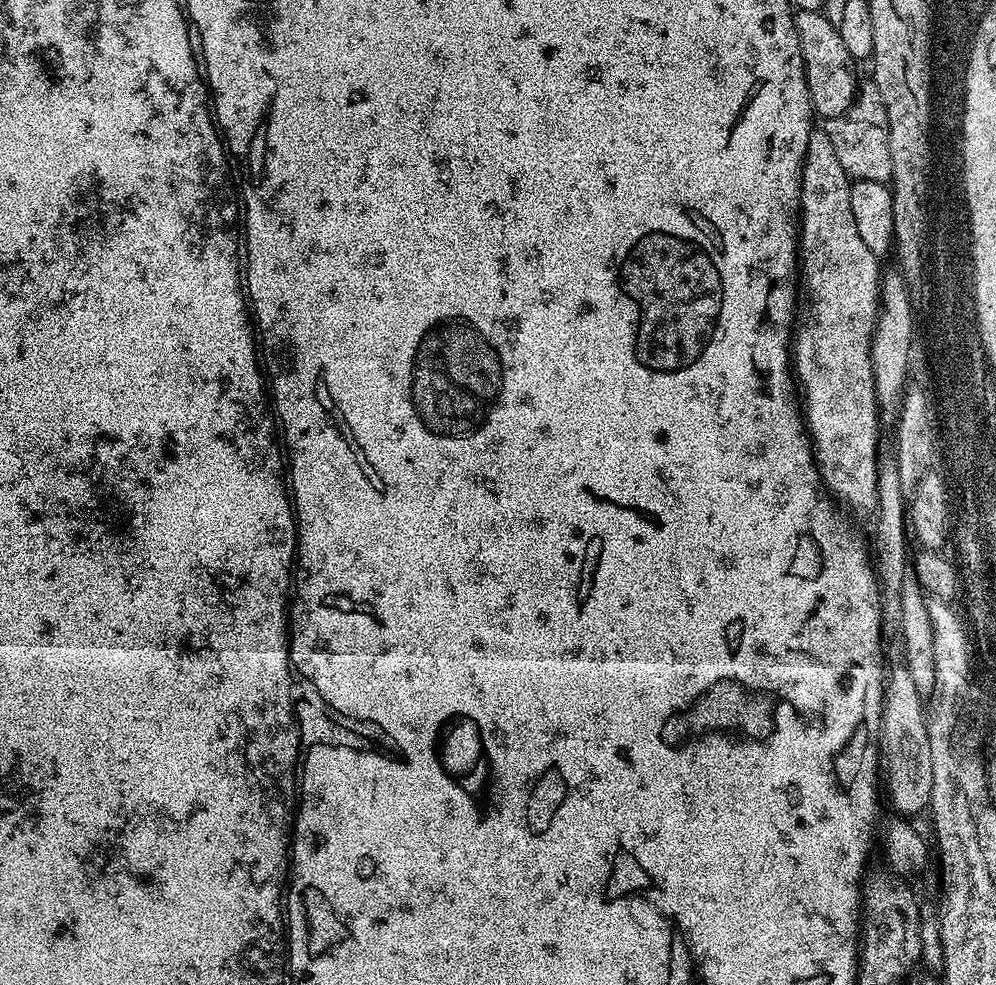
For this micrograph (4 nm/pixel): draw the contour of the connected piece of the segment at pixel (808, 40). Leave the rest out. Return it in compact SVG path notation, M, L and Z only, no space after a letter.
M797 11L795 18L812 111L817 117L824 116L825 121L833 120L835 116L847 112L858 95L858 79L856 80L855 74L852 73L852 55L848 53L846 46L842 46L839 27L830 23L823 11Z

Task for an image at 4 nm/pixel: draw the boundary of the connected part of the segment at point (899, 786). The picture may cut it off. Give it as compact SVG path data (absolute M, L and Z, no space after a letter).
M900 666L887 673L886 683L884 686L884 702L880 710L880 731L878 733L878 755L880 757L880 772L882 773L882 788L888 791L888 800L892 803L892 808L896 812L901 812L901 817L912 818L908 816L916 816L920 811L924 812L929 807L929 800L931 798L931 756L930 756L930 743L927 742L927 719L926 719L926 706L924 702L920 702L922 690L917 687L916 683L912 681L910 670L906 666Z

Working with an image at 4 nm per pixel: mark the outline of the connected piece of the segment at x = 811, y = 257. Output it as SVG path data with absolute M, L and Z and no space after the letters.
M813 127L810 138L806 142L804 165L800 175L800 227L798 229L798 272L802 277L802 292L808 295L808 301L803 301L798 312L798 319L794 325L794 380L804 387L804 400L802 396L802 415L812 441L816 467L820 470L820 479L824 481L825 489L837 501L849 504L852 508L875 509L876 487L878 486L878 457L880 449L880 423L882 417L880 408L876 405L876 391L874 390L874 370L872 369L872 332L876 329L876 316L880 313L880 281L882 279L881 261L862 242L858 235L858 225L854 222L854 214L850 210L850 190L852 180L842 170L842 162L838 162L838 154L834 154L834 142L830 142L830 134L823 127Z

